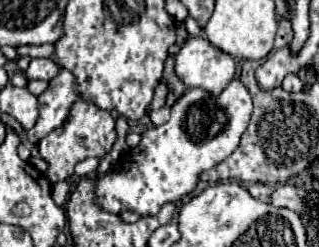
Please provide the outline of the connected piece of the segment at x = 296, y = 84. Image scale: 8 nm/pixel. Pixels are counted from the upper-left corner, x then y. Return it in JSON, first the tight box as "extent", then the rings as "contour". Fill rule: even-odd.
{"extent":[283,75,303,93],"contour":[[[287,75],[285,79],[283,79],[283,91],[287,91],[287,93],[299,93],[299,91],[303,91],[303,83],[301,83],[301,79],[297,77],[297,75]]]}

